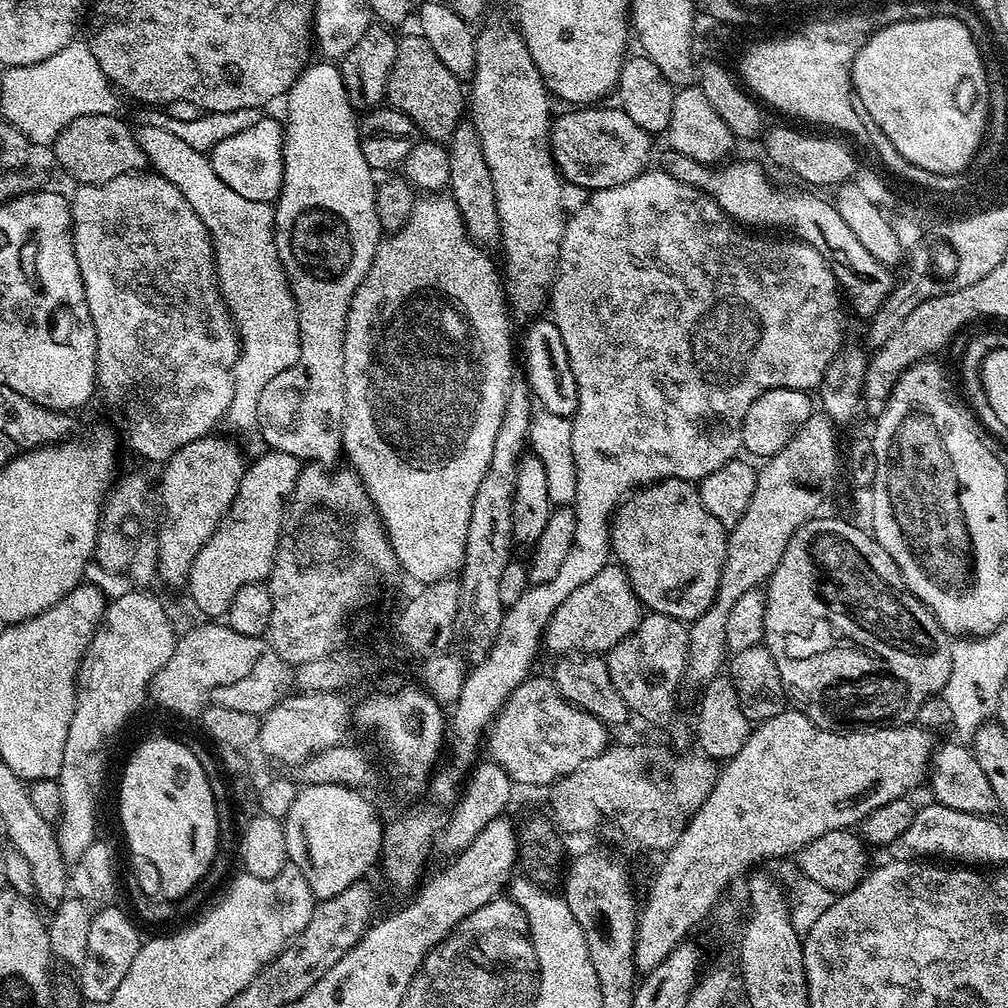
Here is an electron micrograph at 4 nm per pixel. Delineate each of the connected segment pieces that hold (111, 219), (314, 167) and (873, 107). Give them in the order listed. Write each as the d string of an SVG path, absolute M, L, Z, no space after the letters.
M129 174L129 175L127 175L127 176L119 176L119 177L118 177L118 178L114 178L114 179L113 179L113 180L111 180L111 181L110 181L110 182L106 182L106 183L105 183L105 184L81 184L81 185L79 185L79 187L77 187L77 188L76 188L76 189L75 189L75 190L76 190L76 191L77 191L77 192L76 192L76 193L74 193L74 194L73 194L73 193L71 193L71 196L70 196L70 203L71 203L71 205L72 205L72 241L73 241L73 242L74 242L74 254L75 254L75 255L76 255L76 257L77 257L77 258L78 258L78 270L79 270L79 271L80 271L80 273L81 273L81 274L82 274L82 286L83 286L83 287L84 287L84 293L85 293L85 294L86 294L86 306L87 306L87 307L88 307L88 309L89 309L89 310L90 310L90 318L91 318L91 319L92 319L92 325L93 325L93 326L94 326L94 334L95 334L95 335L96 335L96 383L97 383L97 385L98 385L98 388L99 388L99 391L100 391L100 392L101 392L101 393L102 393L102 392L103 392L103 391L104 391L104 396L105 396L105 398L106 398L106 399L108 399L108 400L109 400L109 402L110 402L110 403L112 403L112 404L113 404L113 406L114 406L114 407L116 407L116 408L117 408L117 410L118 410L118 411L120 411L120 412L121 412L121 414L122 414L122 415L124 415L124 432L125 432L125 434L126 434L126 435L128 435L128 442L129 442L129 444L130 444L130 445L131 445L131 446L132 446L132 448L133 448L133 450L134 450L134 451L136 451L136 452L137 452L137 454L138 454L138 455L140 455L140 456L141 456L141 458L142 458L142 459L144 459L144 460L158 460L158 462L165 462L165 461L167 461L167 460L169 460L169 459L170 459L170 458L171 458L171 456L172 456L172 455L174 455L174 453L175 453L175 452L176 452L176 451L178 451L178 450L181 450L181 449L182 449L182 448L183 448L183 447L184 447L184 446L186 446L186 445L187 445L187 444L188 444L188 443L192 443L192 442L194 442L194 441L195 441L195 440L196 440L196 439L198 439L198 438L200 438L200 437L203 437L203 436L207 436L207 435L209 435L209 433L211 433L211 432L212 432L212 431L213 431L213 429L215 429L215 428L212 428L212 427L214 427L214 426L215 426L215 424L216 424L216 423L218 423L218 422L219 422L219 420L221 420L221 421L223 421L223 420L224 420L224 419L225 419L225 417L227 417L227 414L228 414L228 407L229 407L229 406L230 406L230 402L231 402L231 401L232 401L232 399L233 399L233 398L234 398L234 382L235 382L235 381L236 381L236 377L235 377L235 375L234 375L234 373L235 373L235 370L236 370L236 362L237 362L237 360L239 360L239 359L240 359L240 333L239 333L239 332L237 332L237 331L236 331L236 321L235 321L235 320L233 320L233 319L232 319L232 313L231 313L231 311L230 311L230 309L229 309L229 307L228 307L228 305L227 305L227 304L225 304L225 302L224 302L224 296L223 296L223 294L221 294L221 293L220 293L220 286L219 286L219 283L218 283L218 281L217 281L217 279L216 279L216 254L215 254L215 252L213 252L213 250L212 250L212 239L211 239L211 238L210 238L210 234L209 234L209 233L208 233L208 231L207 231L207 230L206 230L206 226L205 226L205 225L204 225L204 223L203 223L203 222L202 222L202 218L198 218L198 214L194 214L194 206L190 206L190 202L186 202L186 198L185 198L185 197L184 197L184 196L183 196L183 195L182 195L182 194L181 194L181 193L180 193L180 191L178 191L178 190L177 190L177 189L176 189L176 187L175 187L175 186L173 186L173 185L172 185L172 183L171 183L171 182L170 182L170 181L168 181L168 180L167 180L167 179L166 179L166 178L162 178L162 177L161 177L161 176L158 176L158 175L155 175L155 174L149 174L149 176L144 176L144 175L148 175L148 174Z
M332 62L319 63L309 63L308 67L301 72L300 77L293 82L292 87L286 93L288 120L286 119L286 123L283 125L284 181L282 182L279 199L274 204L276 210L276 249L278 250L280 267L284 269L288 279L288 288L296 300L296 317L300 327L300 353L294 362L294 366L282 370L282 374L274 374L274 378L270 378L270 382L266 382L266 386L262 386L262 394L258 394L258 402L256 403L255 427L260 428L260 436L268 443L267 447L269 449L296 456L301 462L332 466L337 463L335 460L339 456L341 459L344 452L344 331L348 328L348 307L352 304L358 286L366 278L366 274L376 257L376 251L380 249L382 229L378 218L378 210L376 209L376 185L378 180L374 175L374 169L368 165L362 154L357 109L353 107L348 97L341 69Z
M928 17L925 20L900 21L878 29L861 47L852 63L852 86L854 95L862 100L867 113L874 118L875 122L878 122L878 126L882 126L883 133L894 142L894 146L898 146L898 154L902 154L902 158L914 162L914 166L922 166L925 174L933 172L938 175L956 176L967 173L972 159L985 141L986 129L989 127L989 105L988 76L985 72L984 60L971 36L971 31L962 21L954 17Z

